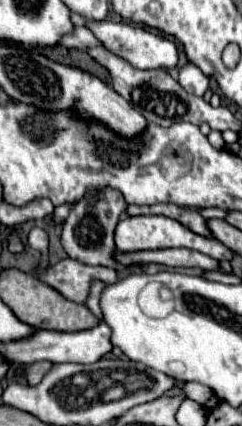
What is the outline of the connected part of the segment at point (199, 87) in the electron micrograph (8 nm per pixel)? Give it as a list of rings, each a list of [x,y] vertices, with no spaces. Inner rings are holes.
[[[185,65],[179,69],[179,83],[181,87],[191,93],[191,95],[197,95],[197,97],[203,97],[205,91],[211,89],[209,85],[209,77],[195,65]]]

